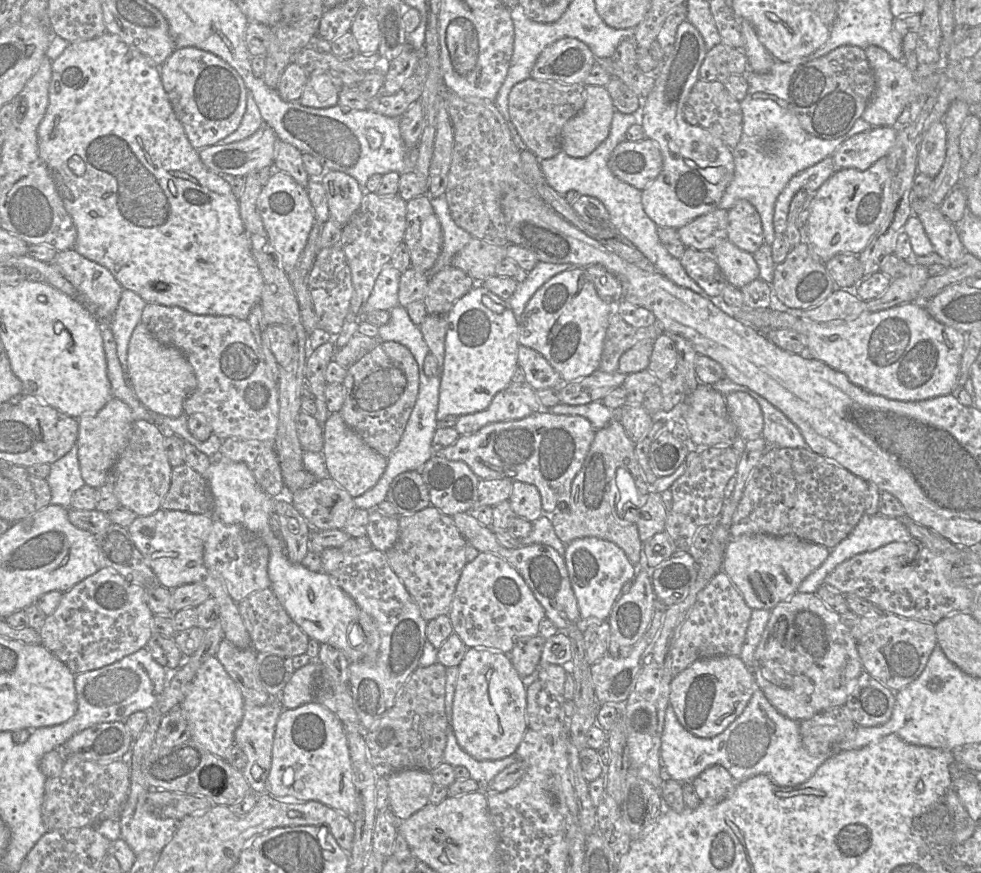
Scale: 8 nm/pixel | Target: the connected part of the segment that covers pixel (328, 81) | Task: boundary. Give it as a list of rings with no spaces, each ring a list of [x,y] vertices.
[[[310,74],[298,101],[307,107],[329,108],[338,104],[340,89],[341,87],[330,75]]]

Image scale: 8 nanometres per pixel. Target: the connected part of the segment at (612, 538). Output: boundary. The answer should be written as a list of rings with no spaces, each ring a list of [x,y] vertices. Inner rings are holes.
[[[617,417],[606,427],[597,430],[583,465],[572,481],[570,493],[563,500],[567,504],[566,510],[562,511],[555,508],[552,513],[547,513],[542,509],[542,515],[552,521],[557,537],[564,544],[569,544],[579,538],[596,537],[616,544],[624,551],[634,566],[644,567],[643,542],[640,540],[636,523],[622,521],[618,517],[623,518],[626,515],[626,510],[632,512],[632,508],[636,508],[640,512],[651,492],[651,485],[647,483],[643,476],[634,447],[635,444],[627,436],[623,425]]]

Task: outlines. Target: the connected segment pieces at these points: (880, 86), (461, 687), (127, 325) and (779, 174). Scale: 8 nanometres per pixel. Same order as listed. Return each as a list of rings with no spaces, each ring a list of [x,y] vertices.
[[[875,45],[868,46],[864,52],[874,73],[876,89],[861,118],[872,127],[896,127],[897,119],[904,108],[914,99],[927,96],[922,95],[922,87],[916,81],[915,72],[913,73],[903,61],[893,59],[884,49]]]
[[[468,648],[458,667],[452,727],[459,746],[479,761],[514,754],[528,729],[527,680],[518,674],[509,654],[486,648]]]
[[[123,289],[117,309],[111,320],[110,329],[117,344],[121,366],[128,377],[128,347],[132,333],[141,322],[147,302],[132,290]]]
[[[763,93],[749,94],[747,98],[740,101],[742,114],[743,114],[743,126],[746,128],[747,134],[747,124],[748,124],[748,112],[751,112],[751,134],[749,138],[749,151],[742,150],[742,159],[744,161],[743,166],[743,182],[742,182],[742,193],[740,193],[740,199],[747,200],[750,202],[754,208],[757,210],[763,230],[764,243],[762,246],[755,251],[752,256],[759,268],[759,278],[764,282],[771,284],[774,277],[775,263],[772,259],[771,244],[773,243],[776,233],[773,228],[773,215],[774,215],[774,205],[777,197],[787,185],[789,180],[800,173],[801,171],[817,164],[827,157],[831,157],[834,151],[846,141],[846,134],[840,136],[836,139],[822,139],[813,136],[806,132],[800,125],[797,117],[790,109],[789,99],[783,99],[783,106],[775,106],[772,98]]]

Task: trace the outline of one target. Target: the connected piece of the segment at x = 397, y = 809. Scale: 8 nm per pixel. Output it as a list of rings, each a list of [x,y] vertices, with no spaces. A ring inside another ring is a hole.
[[[411,768],[387,777],[389,808],[398,821],[404,821],[429,803],[434,786],[430,771]]]

